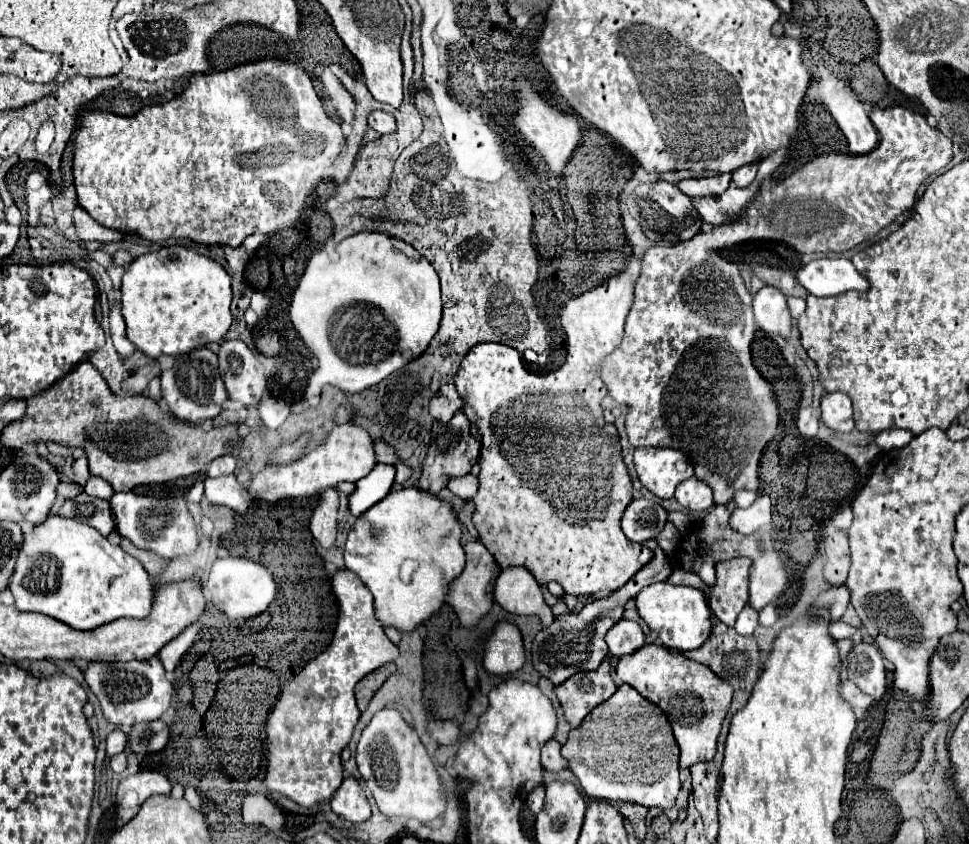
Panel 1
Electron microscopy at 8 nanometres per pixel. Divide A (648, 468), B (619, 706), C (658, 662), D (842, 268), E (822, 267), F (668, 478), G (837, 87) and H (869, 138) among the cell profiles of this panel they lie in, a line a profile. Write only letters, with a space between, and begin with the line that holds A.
A F
B
C
D E
G H

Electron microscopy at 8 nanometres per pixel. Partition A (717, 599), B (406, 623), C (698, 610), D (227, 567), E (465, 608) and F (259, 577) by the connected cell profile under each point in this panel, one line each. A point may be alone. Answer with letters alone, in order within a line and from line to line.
A
B
C
D F
E

